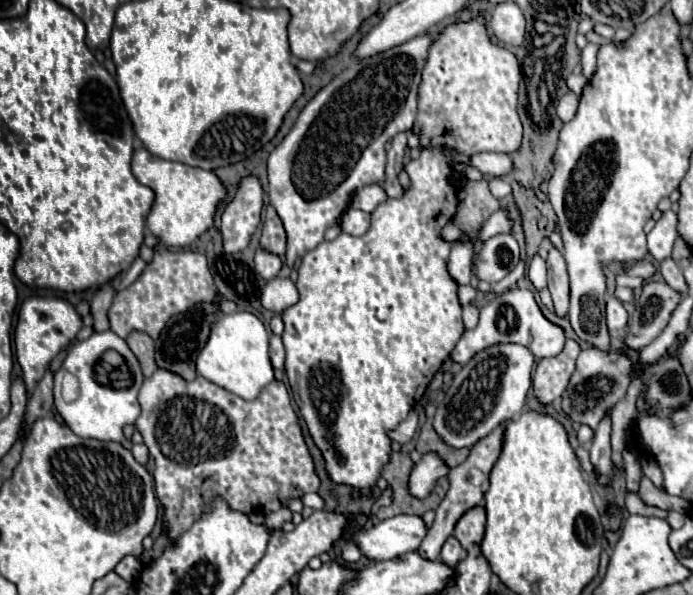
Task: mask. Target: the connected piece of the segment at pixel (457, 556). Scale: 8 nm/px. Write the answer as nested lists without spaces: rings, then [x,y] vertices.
[[[453,536],[447,538],[441,550],[441,562],[447,562],[447,566],[455,566],[463,558],[465,558],[465,550],[461,548],[461,544]]]

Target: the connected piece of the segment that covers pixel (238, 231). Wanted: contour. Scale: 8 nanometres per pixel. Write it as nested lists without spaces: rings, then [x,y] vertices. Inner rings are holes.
[[[245,176],[237,184],[235,196],[225,204],[221,214],[223,250],[237,254],[245,250],[261,222],[263,188],[257,176]]]

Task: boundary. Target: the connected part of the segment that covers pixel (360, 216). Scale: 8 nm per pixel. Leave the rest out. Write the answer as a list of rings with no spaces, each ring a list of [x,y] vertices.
[[[349,208],[341,218],[341,230],[351,236],[363,236],[369,230],[369,226],[371,226],[369,214],[363,210]]]

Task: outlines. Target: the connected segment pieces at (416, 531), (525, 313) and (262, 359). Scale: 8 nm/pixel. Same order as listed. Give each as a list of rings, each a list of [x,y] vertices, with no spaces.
[[[395,516],[369,528],[359,526],[347,542],[353,542],[365,558],[391,560],[407,552],[415,552],[425,536],[425,524],[419,516]]]
[[[511,288],[509,292],[493,298],[487,306],[481,308],[481,318],[477,328],[465,330],[461,340],[457,342],[451,360],[467,364],[479,350],[485,350],[487,346],[495,344],[521,344],[531,350],[535,358],[553,358],[561,354],[565,346],[565,330],[553,322],[549,322],[543,312],[539,310],[533,292],[531,290],[521,290],[521,288]]]
[[[251,312],[223,314],[219,322],[211,326],[211,334],[205,342],[205,348],[197,356],[195,366],[197,374],[245,400],[257,398],[261,388],[275,380],[269,360],[269,334],[263,322]]]

